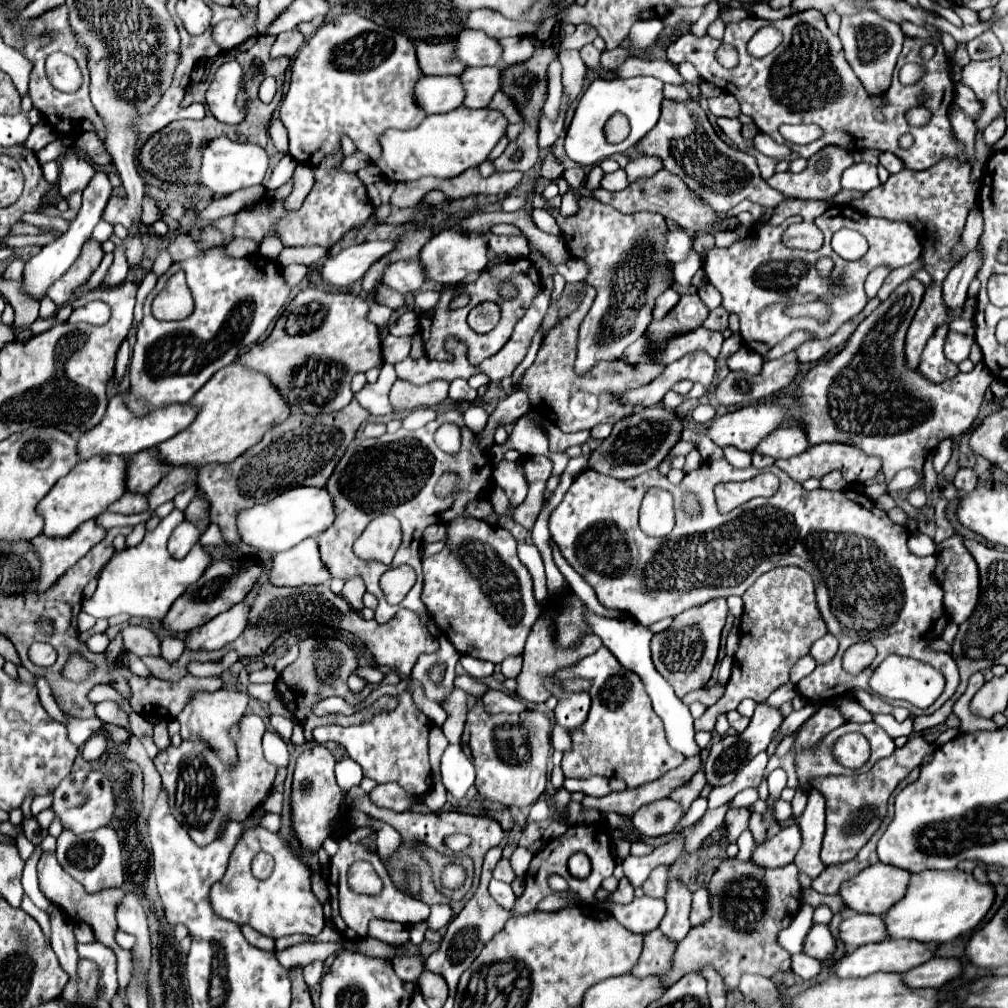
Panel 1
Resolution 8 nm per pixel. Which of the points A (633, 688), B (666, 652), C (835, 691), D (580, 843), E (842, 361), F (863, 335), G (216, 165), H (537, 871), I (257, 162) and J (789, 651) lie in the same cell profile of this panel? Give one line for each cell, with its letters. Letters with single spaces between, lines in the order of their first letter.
A
B
C
D H
E F
G I
J

